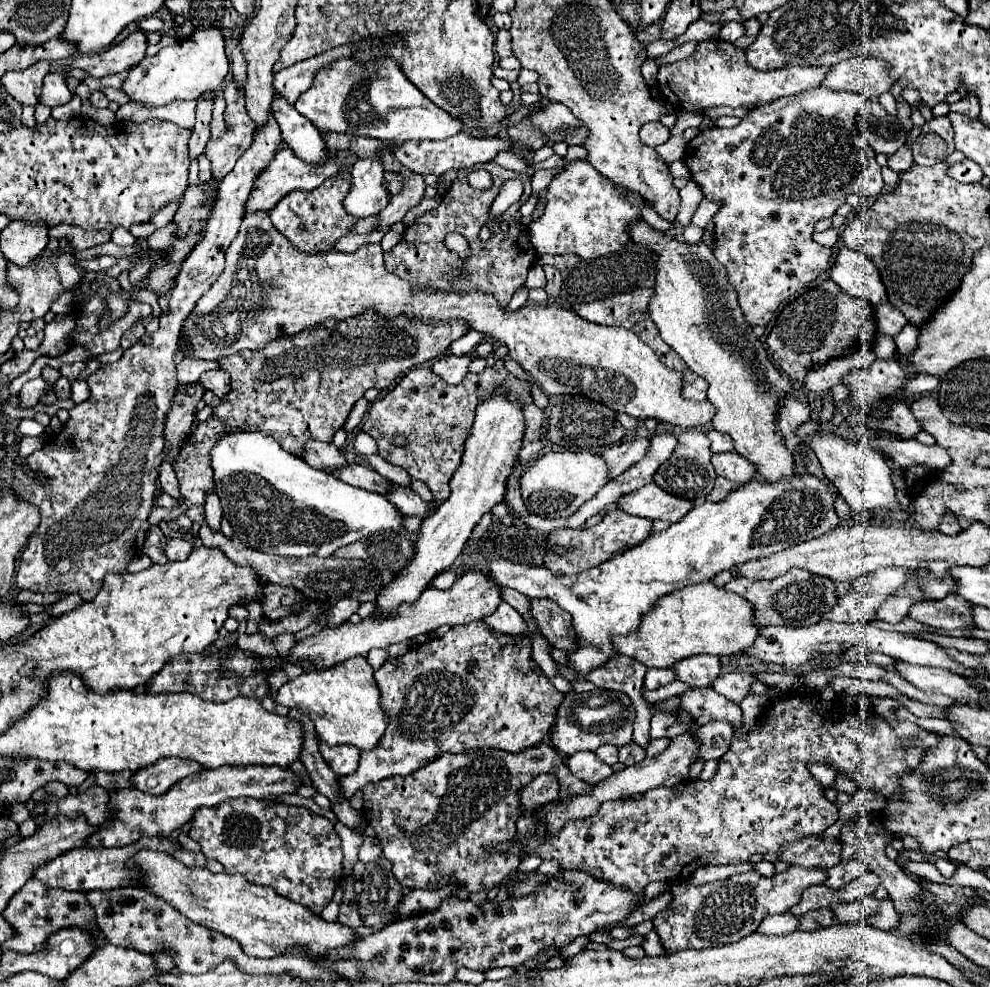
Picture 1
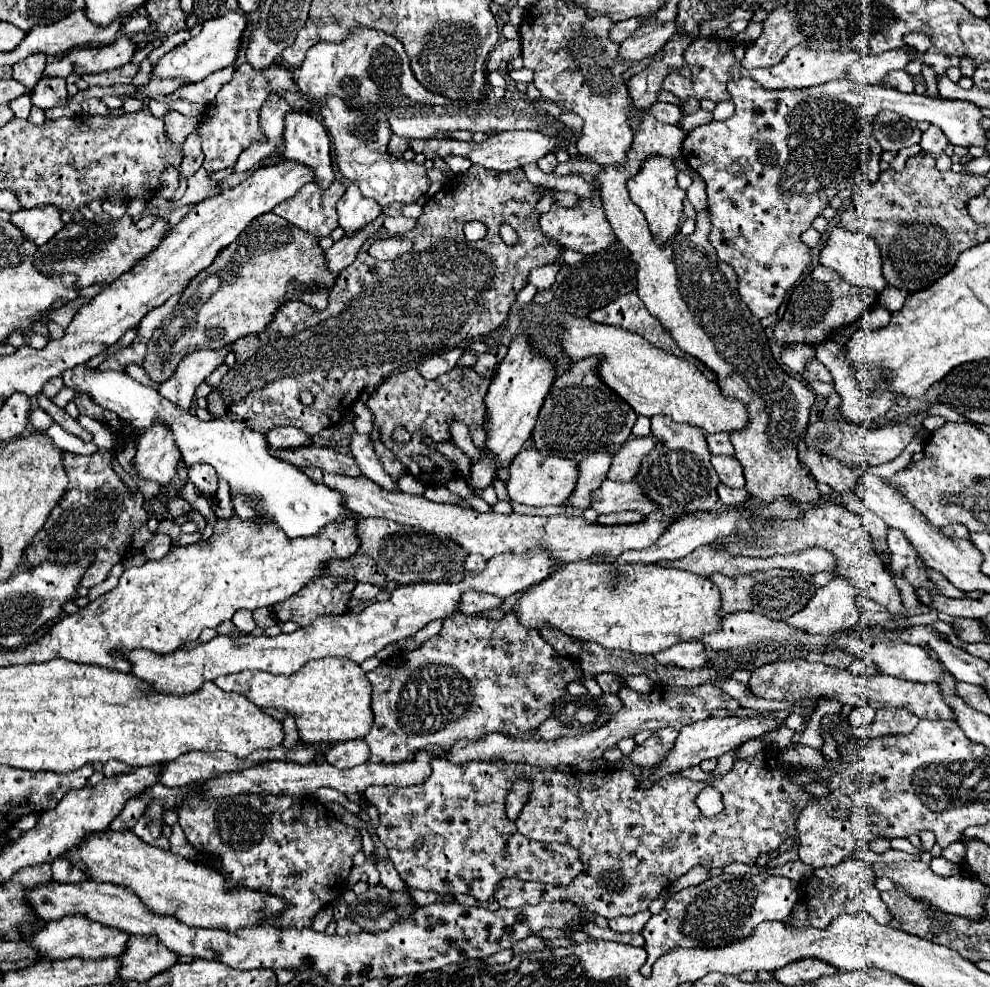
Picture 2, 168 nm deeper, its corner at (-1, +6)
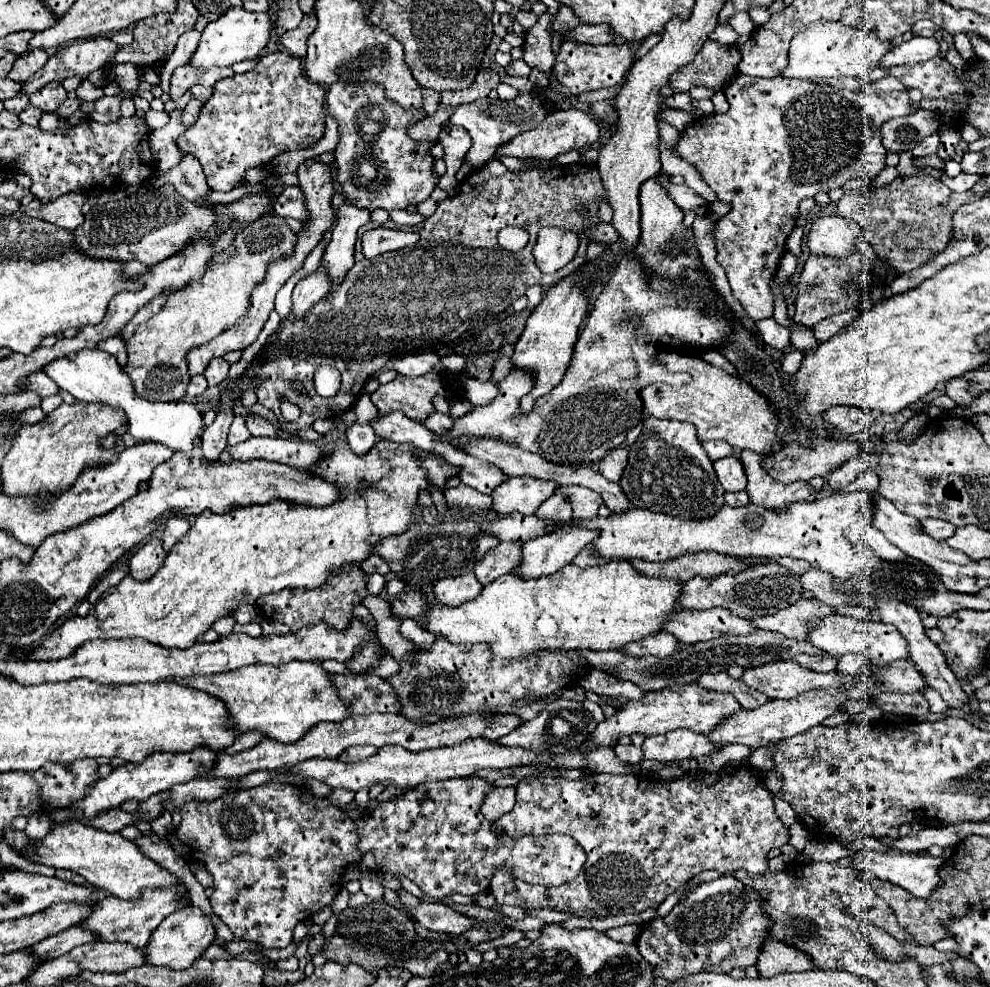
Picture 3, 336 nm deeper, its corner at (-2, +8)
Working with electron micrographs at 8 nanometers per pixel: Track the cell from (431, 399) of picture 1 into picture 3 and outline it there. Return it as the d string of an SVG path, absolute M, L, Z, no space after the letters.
M429 372L419 378L397 376L393 382L379 386L371 394L371 400L379 412L389 414L393 410L399 410L411 420L423 422L435 410L431 404L431 398L435 394L441 394L445 398L457 396L457 392L445 388L437 372Z

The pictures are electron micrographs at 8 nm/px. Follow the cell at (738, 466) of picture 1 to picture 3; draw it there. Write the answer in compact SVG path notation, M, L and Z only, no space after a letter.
M737 454L721 458L713 466L715 466L717 478L719 478L721 486L725 488L725 492L745 490L747 478L745 478L745 470L743 470L743 464L741 464L741 460L739 460Z

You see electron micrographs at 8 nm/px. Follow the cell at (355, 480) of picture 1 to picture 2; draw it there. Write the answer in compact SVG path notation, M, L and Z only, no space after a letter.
M304 446L296 450L272 450L272 454L296 466L312 466L324 472L344 474L354 478L360 476L360 468L356 466L356 460L350 454L340 454L322 446L308 446L308 448Z

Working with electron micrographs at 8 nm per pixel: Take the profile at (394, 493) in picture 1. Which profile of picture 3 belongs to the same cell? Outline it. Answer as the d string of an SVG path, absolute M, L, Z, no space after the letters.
M353 424L345 430L347 442L355 452L367 452L379 438L369 424Z

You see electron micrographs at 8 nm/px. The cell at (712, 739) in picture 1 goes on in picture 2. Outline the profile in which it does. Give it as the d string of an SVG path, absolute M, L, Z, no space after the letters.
M796 658L792 662L772 662L766 666L760 666L752 672L750 692L764 700L800 700L800 698L834 698L842 704L850 706L872 706L872 708L906 708L918 718L924 720L956 720L956 714L952 714L952 708L944 702L944 696L940 694L938 684L918 684L908 682L900 678L892 678L888 674L872 672L868 674L852 674L848 670L840 670L826 664L812 664L804 658Z

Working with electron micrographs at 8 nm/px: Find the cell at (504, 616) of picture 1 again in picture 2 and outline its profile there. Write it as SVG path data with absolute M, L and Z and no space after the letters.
M466 592L460 600L460 612L464 614L484 614L488 610L496 610L504 604L502 598L496 598L492 594L482 592Z

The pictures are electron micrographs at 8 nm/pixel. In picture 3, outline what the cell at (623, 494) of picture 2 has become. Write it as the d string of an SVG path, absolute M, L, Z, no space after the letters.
M559 486L557 492L565 496L573 508L573 520L591 520L597 516L599 506L603 504L601 496L589 488L581 486Z

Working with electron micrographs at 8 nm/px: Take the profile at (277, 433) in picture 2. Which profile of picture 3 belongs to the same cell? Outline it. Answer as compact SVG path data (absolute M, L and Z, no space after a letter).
M255 414L247 416L245 426L251 432L251 436L277 436L277 430L273 428L273 424L261 416L255 416Z

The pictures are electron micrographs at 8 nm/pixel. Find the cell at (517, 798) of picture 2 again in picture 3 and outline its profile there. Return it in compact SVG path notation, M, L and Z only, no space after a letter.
M495 788L485 796L479 812L493 822L503 814L511 812L513 806L515 806L515 788Z

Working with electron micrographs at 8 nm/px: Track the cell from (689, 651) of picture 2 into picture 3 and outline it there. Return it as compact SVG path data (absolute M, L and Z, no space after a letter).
M657 632L657 636L649 636L649 640L637 640L637 644L625 644L625 654L629 656L647 656L647 654L653 654L653 656L659 656L659 658L665 658L669 654L673 654L677 650L679 642L673 640L671 634L667 632Z

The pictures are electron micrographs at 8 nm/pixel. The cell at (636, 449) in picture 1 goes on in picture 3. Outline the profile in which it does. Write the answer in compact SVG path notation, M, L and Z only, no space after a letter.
M553 494L551 498L547 498L535 512L535 516L541 516L545 520L545 528L547 532L551 532L557 526L563 526L571 520L571 506L569 502L561 496L561 494Z

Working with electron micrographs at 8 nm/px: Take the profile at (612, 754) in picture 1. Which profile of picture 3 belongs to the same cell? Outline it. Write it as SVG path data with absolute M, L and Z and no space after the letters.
M617 744L613 750L615 750L617 758L623 760L623 762L629 762L629 764L641 764L641 760L643 760L643 750L637 748L637 746L633 746L633 744L629 744L629 746Z

